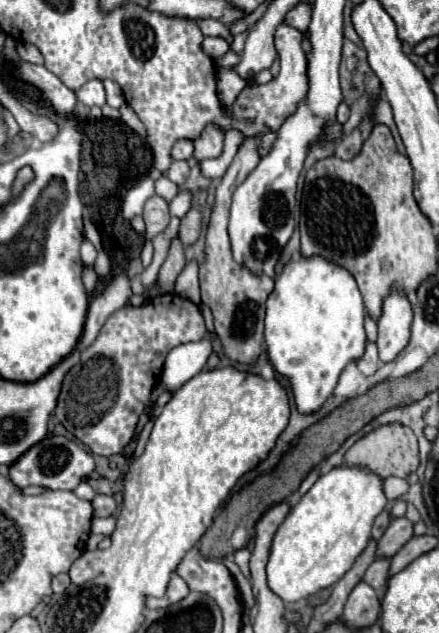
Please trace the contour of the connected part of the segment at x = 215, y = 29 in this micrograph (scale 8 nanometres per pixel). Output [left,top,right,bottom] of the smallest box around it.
[195,19,233,45]

